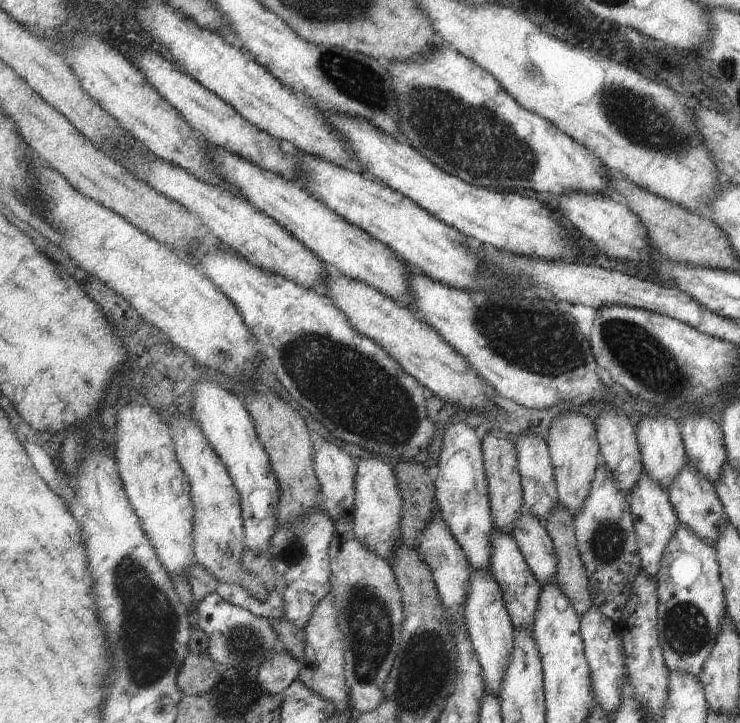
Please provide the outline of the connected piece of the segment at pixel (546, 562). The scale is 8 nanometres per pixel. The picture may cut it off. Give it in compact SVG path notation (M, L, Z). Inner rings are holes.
M526 510L511 530L541 586L556 584L558 575L556 546L544 525L540 518Z

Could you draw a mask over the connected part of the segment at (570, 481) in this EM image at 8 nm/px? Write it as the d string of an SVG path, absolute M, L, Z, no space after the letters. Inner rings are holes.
M567 408L565 414L559 414L551 422L547 435L548 447L551 450L552 465L556 469L558 493L561 504L572 514L577 514L588 498L589 489L597 468L597 442L591 422L577 413L577 409Z

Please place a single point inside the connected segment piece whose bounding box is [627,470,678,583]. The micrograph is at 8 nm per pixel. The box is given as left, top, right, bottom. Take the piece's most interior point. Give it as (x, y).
(655, 520)

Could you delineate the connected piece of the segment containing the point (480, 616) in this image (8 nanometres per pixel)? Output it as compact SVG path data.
M473 571L466 619L469 636L484 670L486 690L499 694L505 673L512 661L516 628L505 604L504 592L489 571Z

